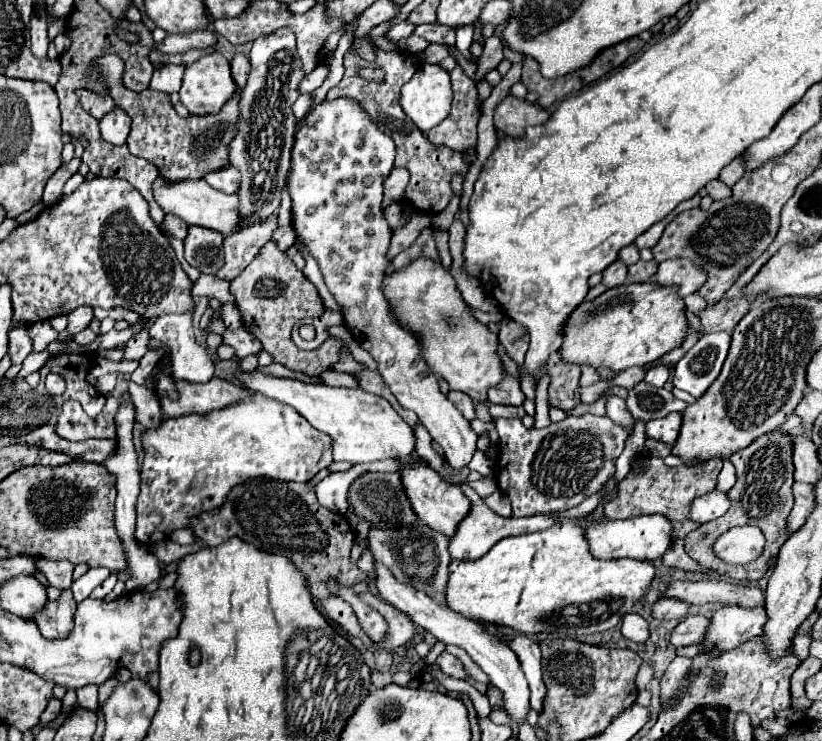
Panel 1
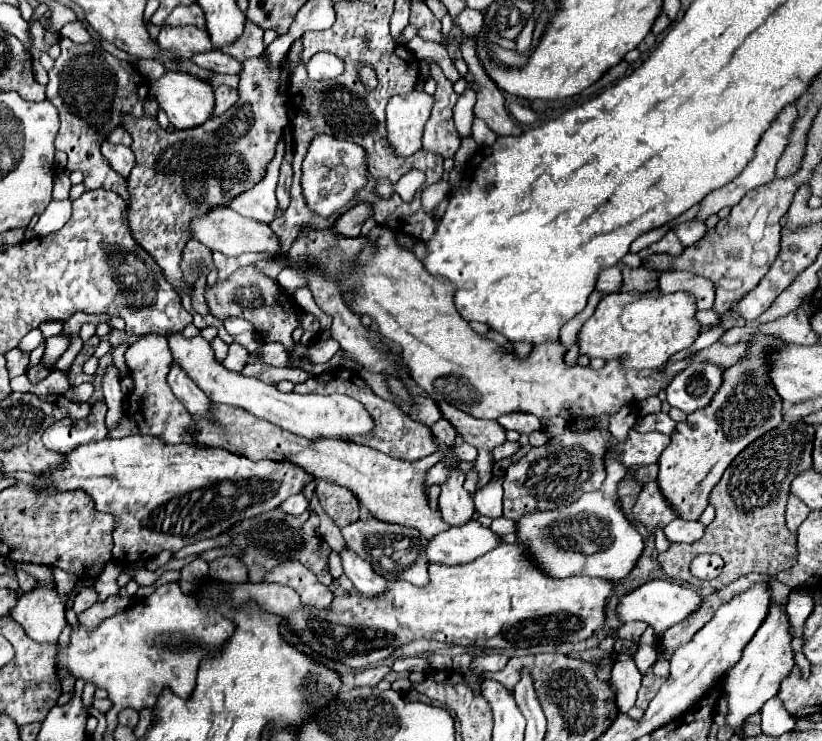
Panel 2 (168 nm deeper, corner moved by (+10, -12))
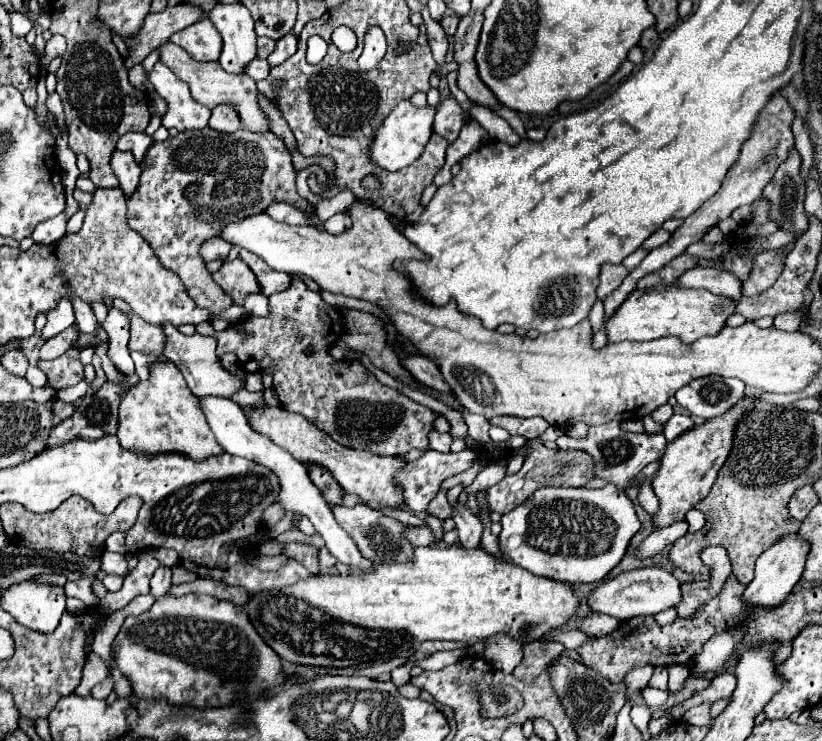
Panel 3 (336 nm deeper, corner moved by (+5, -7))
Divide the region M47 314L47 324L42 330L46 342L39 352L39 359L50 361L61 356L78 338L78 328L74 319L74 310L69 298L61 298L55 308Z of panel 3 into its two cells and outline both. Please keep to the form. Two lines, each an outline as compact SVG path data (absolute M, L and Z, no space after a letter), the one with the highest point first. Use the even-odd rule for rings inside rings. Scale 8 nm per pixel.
M61 298L55 308L51 308L47 314L47 324L42 330L44 339L53 338L57 334L74 325L74 310L69 298Z
M71 325L67 330L53 336L53 338L46 339L39 352L39 359L50 361L58 356L61 356L68 350L74 341L78 338L78 328L76 325Z

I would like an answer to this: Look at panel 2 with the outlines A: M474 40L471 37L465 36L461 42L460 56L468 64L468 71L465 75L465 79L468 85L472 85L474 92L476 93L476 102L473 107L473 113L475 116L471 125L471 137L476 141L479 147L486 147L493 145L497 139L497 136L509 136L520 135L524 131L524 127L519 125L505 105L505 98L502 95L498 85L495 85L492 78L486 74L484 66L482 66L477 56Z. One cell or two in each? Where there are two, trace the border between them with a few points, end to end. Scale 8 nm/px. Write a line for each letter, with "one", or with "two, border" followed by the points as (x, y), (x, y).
A: two, border (475, 116), (477, 115), (497, 135)

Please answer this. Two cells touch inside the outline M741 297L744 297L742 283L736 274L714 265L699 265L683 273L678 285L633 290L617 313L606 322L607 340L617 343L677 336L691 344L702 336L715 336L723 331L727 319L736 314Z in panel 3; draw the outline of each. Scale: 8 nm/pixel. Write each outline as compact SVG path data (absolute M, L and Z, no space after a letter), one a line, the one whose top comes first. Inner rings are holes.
M696 266L680 276L678 286L691 289L710 290L720 296L726 296L739 301L744 297L742 283L736 274L718 266Z
M657 285L645 290L636 288L621 304L617 313L606 322L607 340L617 343L677 336L686 344L691 344L702 336L715 336L723 331L727 319L736 314L737 305L738 301L717 295L710 290L678 285Z

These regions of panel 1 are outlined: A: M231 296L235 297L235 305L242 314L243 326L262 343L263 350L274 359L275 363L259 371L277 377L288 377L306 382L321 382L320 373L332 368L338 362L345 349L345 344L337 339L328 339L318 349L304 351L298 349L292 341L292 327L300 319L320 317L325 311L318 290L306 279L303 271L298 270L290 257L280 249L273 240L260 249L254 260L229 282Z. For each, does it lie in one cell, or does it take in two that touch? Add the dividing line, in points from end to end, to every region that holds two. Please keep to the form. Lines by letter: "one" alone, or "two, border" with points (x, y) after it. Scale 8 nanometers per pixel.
A: two, border (275, 362), (277, 361), (294, 371), (304, 372), (311, 377), (317, 376)

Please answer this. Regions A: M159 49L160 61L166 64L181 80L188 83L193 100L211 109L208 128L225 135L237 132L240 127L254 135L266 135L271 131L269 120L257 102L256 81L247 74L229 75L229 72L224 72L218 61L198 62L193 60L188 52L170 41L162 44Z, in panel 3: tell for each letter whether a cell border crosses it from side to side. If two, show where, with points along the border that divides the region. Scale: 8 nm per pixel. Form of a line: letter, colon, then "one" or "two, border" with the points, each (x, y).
A: two, border (211, 111), (216, 106), (230, 106), (236, 112), (237, 119), (242, 126)

